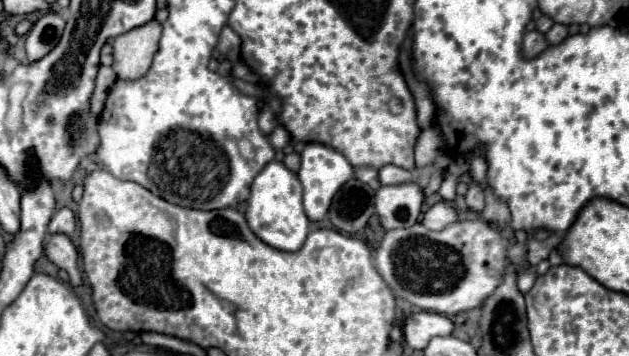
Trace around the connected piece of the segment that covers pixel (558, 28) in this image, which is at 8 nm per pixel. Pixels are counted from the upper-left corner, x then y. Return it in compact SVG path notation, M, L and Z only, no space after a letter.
M555 23L555 25L547 31L547 39L549 39L551 45L561 43L567 35L569 35L569 29L567 29L567 25L561 25L561 23Z

